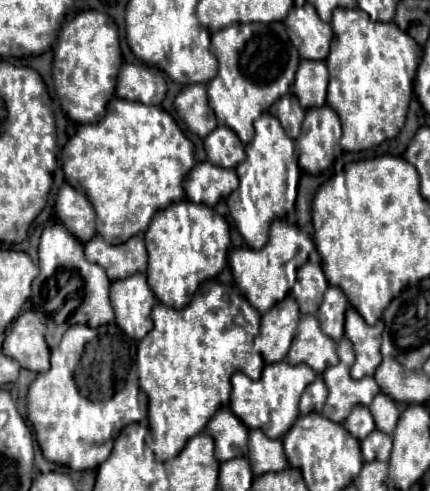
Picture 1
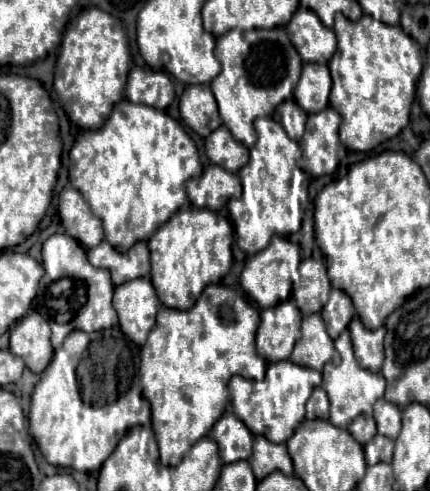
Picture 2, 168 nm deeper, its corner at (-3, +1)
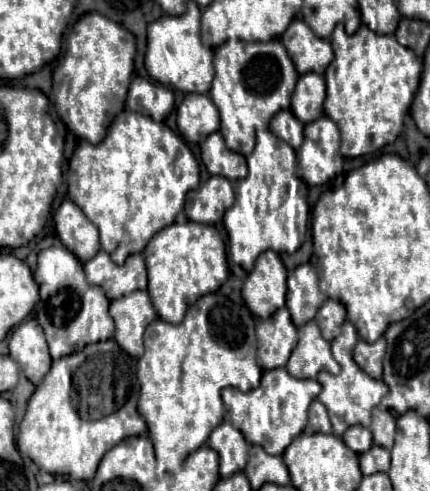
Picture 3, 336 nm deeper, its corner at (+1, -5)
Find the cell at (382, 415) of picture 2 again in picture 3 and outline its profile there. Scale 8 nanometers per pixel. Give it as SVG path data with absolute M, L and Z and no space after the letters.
M375 408L371 414L373 414L373 420L369 430L373 434L373 442L377 446L391 450L395 440L395 416L385 408Z

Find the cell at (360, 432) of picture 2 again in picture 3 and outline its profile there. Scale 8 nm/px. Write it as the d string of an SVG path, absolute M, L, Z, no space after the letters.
M349 426L349 430L341 438L357 454L363 454L363 452L367 452L373 446L371 432L365 426Z

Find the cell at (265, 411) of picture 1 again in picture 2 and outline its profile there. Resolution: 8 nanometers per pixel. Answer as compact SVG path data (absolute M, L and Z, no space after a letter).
M281 360L277 364L269 364L267 374L261 382L233 376L229 380L229 390L235 416L243 420L253 434L263 434L267 440L283 444L295 432L297 424L305 418L305 402L309 400L313 388L319 384L321 372L293 364L291 360Z

